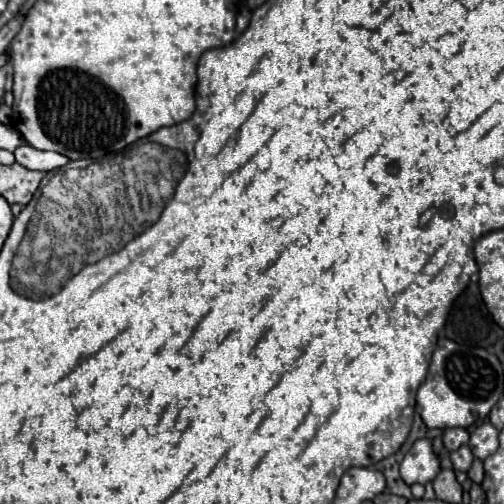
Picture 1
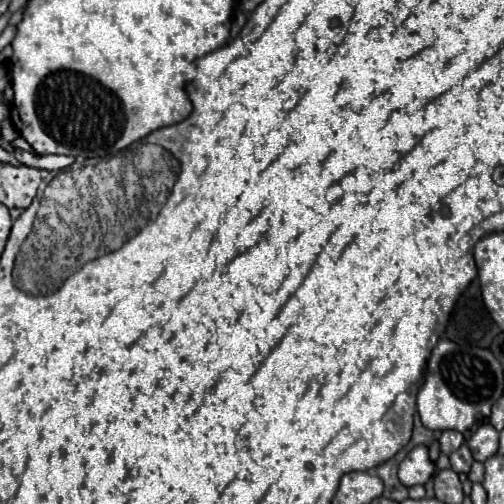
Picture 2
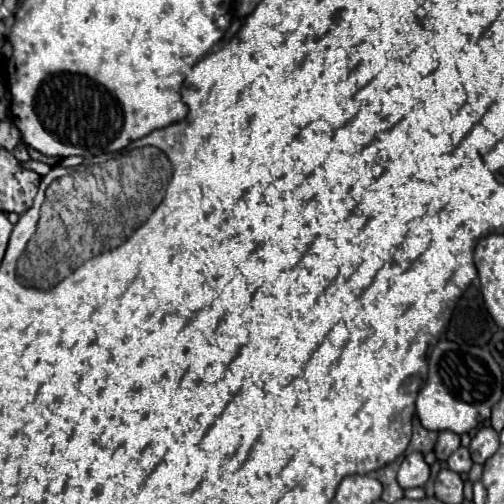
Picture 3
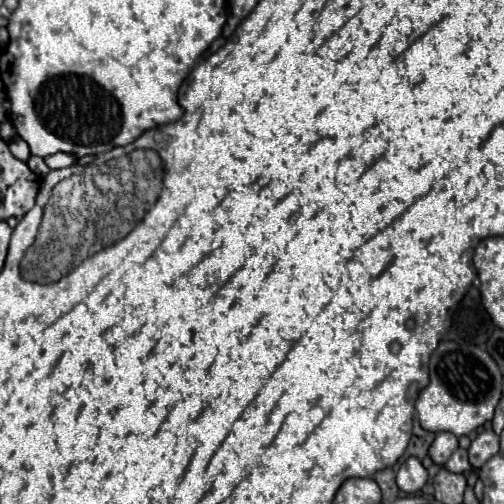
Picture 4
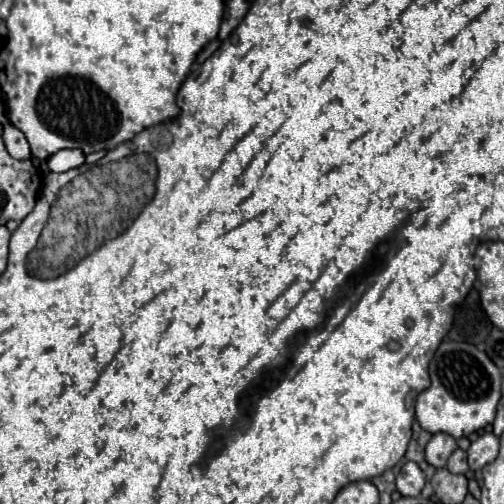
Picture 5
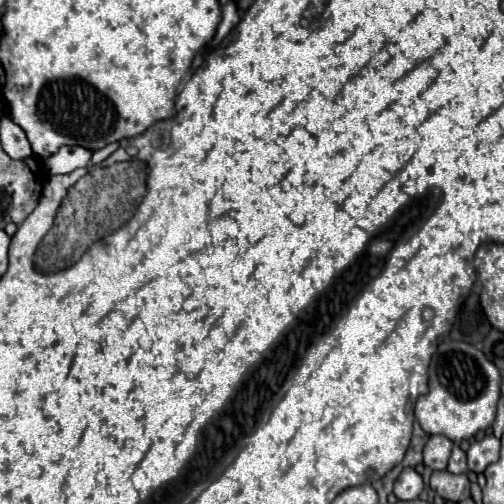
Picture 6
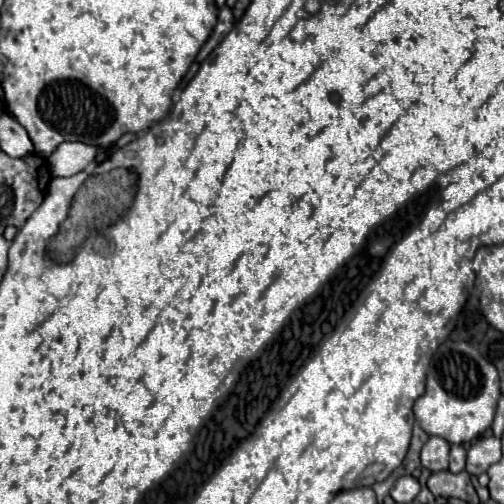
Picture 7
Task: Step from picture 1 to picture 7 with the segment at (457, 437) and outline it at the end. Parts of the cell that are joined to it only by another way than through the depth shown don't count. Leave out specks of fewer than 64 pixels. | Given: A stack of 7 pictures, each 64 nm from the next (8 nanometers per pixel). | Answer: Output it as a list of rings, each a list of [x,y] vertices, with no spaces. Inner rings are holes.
[[[430,436],[430,440],[424,444],[420,454],[422,466],[432,472],[448,470],[448,452],[450,452],[450,444],[444,438]]]

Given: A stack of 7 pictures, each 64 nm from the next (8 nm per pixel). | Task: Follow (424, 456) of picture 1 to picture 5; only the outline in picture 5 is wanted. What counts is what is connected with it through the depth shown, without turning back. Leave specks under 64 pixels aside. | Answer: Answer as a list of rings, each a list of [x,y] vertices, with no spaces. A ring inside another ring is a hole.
[[[406,462],[396,476],[396,488],[402,496],[420,496],[426,476],[416,462]]]

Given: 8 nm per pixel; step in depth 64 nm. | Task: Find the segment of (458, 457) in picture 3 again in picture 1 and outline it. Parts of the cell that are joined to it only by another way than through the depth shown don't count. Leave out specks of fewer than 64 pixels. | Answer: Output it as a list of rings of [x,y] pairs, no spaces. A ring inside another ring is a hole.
[[[460,446],[456,452],[450,454],[450,458],[452,458],[454,468],[462,470],[462,472],[468,472],[468,468],[470,468],[470,464],[474,460],[474,456],[472,456],[472,452],[470,452],[468,446]]]

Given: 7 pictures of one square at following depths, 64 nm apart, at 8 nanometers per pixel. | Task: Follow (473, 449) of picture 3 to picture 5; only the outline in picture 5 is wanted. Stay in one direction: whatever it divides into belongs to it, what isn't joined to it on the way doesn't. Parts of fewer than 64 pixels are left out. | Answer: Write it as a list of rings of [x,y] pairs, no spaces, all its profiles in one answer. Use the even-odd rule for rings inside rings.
[[[492,432],[478,436],[468,448],[468,464],[474,472],[478,472],[488,462],[496,460],[496,456],[498,456],[498,438]]]

